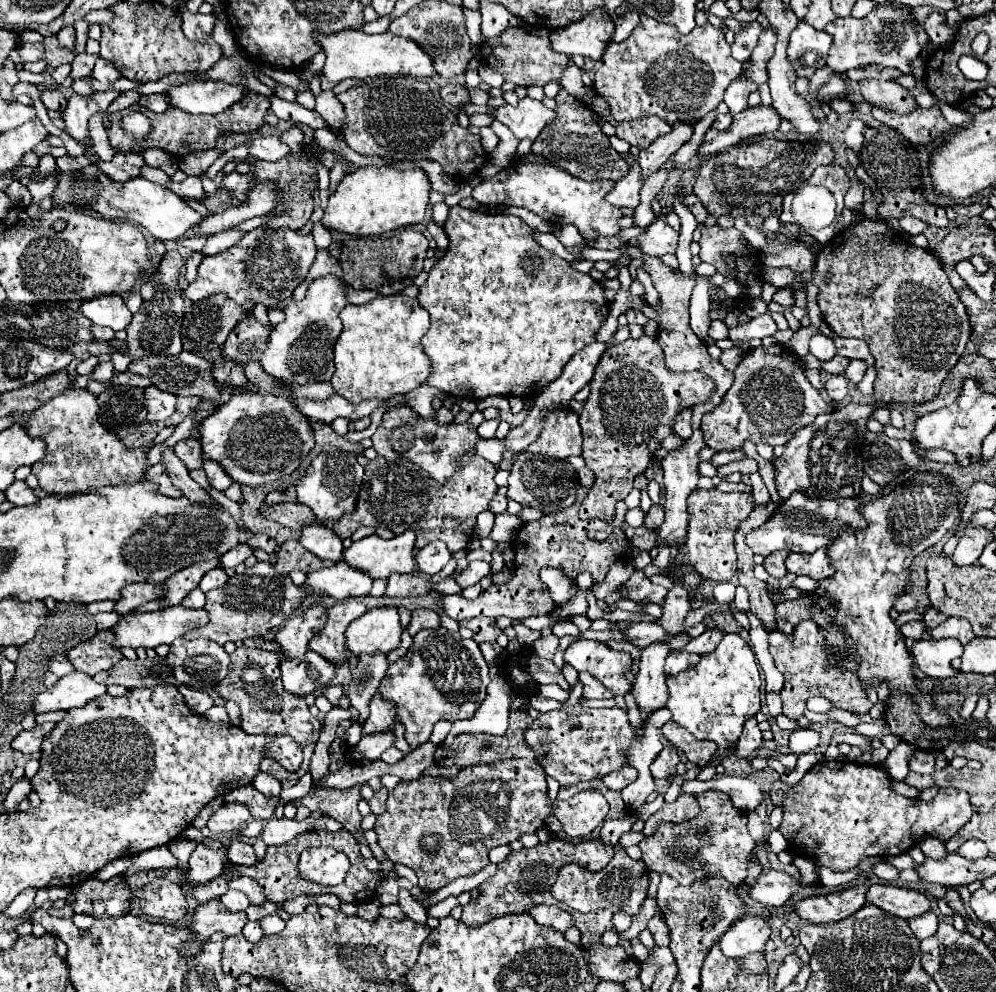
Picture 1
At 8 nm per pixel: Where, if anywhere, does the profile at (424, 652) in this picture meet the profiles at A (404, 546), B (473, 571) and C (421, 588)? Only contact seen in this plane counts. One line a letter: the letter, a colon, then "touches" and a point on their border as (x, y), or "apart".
A: apart
B: apart
C: apart

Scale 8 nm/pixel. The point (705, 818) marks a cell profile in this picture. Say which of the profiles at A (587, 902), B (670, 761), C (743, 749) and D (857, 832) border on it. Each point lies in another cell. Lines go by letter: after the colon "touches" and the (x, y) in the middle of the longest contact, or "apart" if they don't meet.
A: touches (645, 864)
B: apart
C: apart
D: apart

